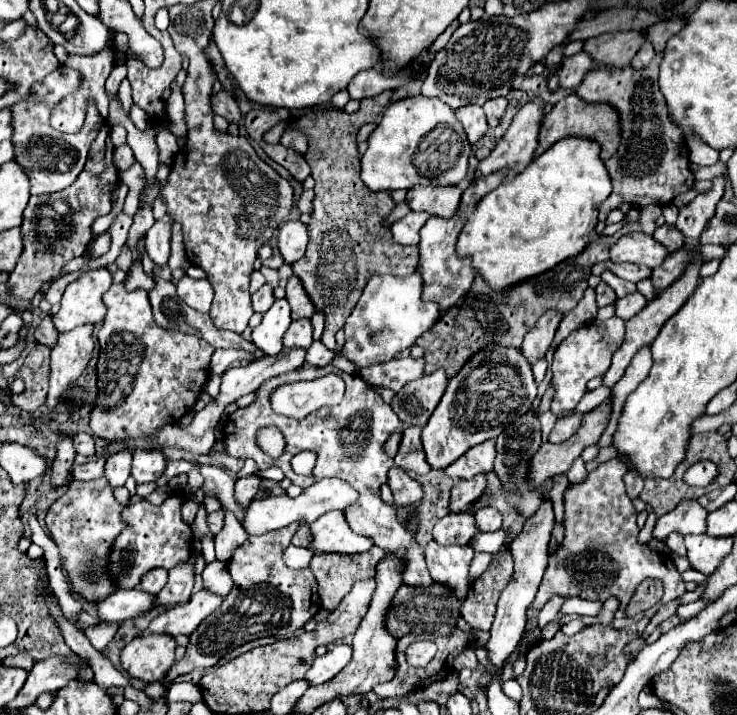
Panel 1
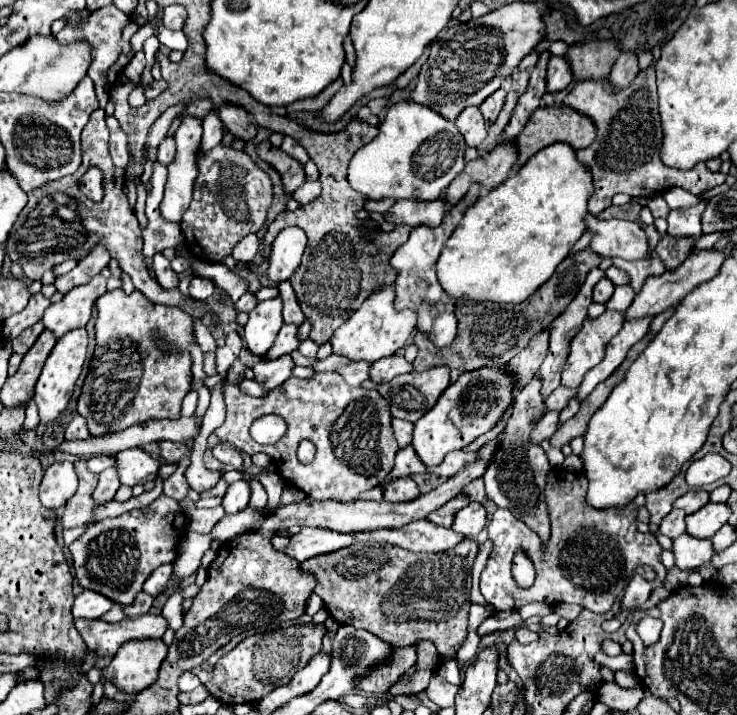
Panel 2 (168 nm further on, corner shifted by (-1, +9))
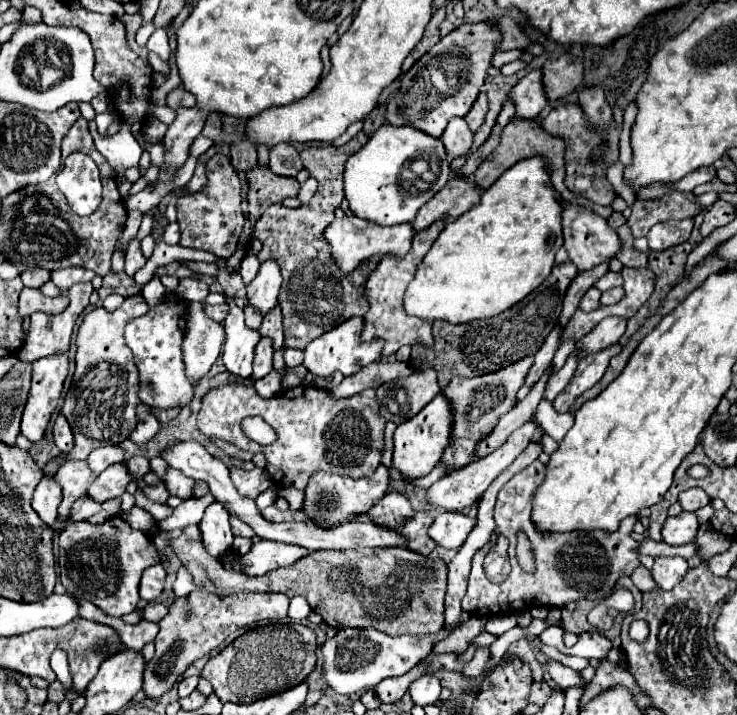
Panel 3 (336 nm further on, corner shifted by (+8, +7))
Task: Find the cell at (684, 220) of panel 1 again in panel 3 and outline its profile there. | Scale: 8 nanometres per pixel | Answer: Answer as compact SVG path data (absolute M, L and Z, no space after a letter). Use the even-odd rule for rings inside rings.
M693 218L687 220L669 220L667 224L657 224L649 234L649 252L663 252L667 248L673 248L677 244L683 244L689 240L689 234L693 230Z

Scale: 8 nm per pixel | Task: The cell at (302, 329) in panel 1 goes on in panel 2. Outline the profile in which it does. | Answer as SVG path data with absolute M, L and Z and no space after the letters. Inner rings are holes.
M284 324L282 330L278 332L278 338L274 342L274 346L268 350L268 358L278 358L284 354L290 354L292 350L296 350L300 346L300 338L298 338L298 324Z

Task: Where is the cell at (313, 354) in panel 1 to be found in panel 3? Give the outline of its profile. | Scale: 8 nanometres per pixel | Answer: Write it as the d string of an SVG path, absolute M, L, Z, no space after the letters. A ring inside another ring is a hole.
M285 348L285 352L283 352L283 358L285 358L285 364L287 364L287 368L299 366L299 364L303 362L303 350L297 350L297 348Z

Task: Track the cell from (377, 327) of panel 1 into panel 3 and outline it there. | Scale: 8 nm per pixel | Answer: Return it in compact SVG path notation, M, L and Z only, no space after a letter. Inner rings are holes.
M351 318L343 324L339 324L337 328L329 330L327 334L311 340L305 348L305 360L303 366L321 378L329 378L335 372L341 372L343 376L351 376L355 372L359 372L363 366L375 362L381 358L381 348L383 342L373 340L373 342L361 342L361 330L363 330L363 318Z

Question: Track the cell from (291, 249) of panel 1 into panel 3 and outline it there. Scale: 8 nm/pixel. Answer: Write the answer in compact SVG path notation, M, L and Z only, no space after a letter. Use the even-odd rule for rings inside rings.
M263 262L259 274L247 284L247 304L257 312L267 314L277 306L277 294L281 288L281 272L275 262Z

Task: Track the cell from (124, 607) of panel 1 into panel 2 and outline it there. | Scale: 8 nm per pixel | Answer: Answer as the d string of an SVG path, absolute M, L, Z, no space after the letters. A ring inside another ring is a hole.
M84 590L72 606L74 618L100 618L112 608L112 600L106 600L106 596L100 596L100 592Z

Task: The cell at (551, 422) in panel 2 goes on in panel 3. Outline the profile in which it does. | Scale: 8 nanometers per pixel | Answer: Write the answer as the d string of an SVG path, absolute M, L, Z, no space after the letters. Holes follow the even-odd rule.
M527 422L527 424L523 424L519 430L515 430L499 450L491 452L491 454L485 456L483 460L477 460L477 462L473 462L473 464L469 464L469 466L465 466L465 468L461 468L461 470L457 470L457 472L445 474L445 476L443 476L441 480L437 480L431 488L427 488L427 492L425 492L427 502L429 502L431 506L435 506L435 508L443 508L445 512L457 512L457 510L463 510L463 508L471 506L473 502L477 502L477 500L483 496L483 492L487 490L487 486L527 448L533 432L535 432L535 424L533 424L533 422Z

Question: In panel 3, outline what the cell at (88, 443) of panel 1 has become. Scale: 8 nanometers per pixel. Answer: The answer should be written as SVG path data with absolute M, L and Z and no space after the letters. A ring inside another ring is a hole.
M59 414L53 424L53 440L61 452L69 452L73 448L73 432L63 414Z

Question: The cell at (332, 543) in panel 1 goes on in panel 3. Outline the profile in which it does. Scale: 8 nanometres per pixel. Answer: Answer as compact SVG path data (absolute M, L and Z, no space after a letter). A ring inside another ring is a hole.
M261 540L261 542L255 542L245 556L239 558L239 564L245 576L263 576L269 570L295 564L299 558L307 556L309 552L311 550L301 546Z

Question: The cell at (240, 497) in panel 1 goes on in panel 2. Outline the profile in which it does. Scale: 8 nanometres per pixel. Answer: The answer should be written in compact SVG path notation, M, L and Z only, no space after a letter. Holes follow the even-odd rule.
M238 480L228 486L222 506L226 512L234 514L238 510L244 510L248 506L248 502L250 502L250 484L246 480Z

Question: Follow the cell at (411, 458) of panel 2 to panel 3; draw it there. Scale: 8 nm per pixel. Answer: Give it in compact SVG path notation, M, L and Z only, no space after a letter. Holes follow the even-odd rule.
M379 466L371 476L367 478L351 478L351 476L341 476L341 474L331 474L331 472L315 472L311 476L311 482L305 486L305 498L303 498L303 512L309 522L323 526L323 528L333 528L341 526L343 522L349 522L349 518L367 514L369 508L387 494L389 490L389 470L385 466Z

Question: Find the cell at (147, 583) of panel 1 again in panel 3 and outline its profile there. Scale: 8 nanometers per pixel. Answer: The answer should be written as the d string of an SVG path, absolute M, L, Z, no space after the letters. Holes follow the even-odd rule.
M155 564L143 570L143 578L139 584L141 598L147 602L153 602L163 592L163 584L165 584L165 568L161 564Z

